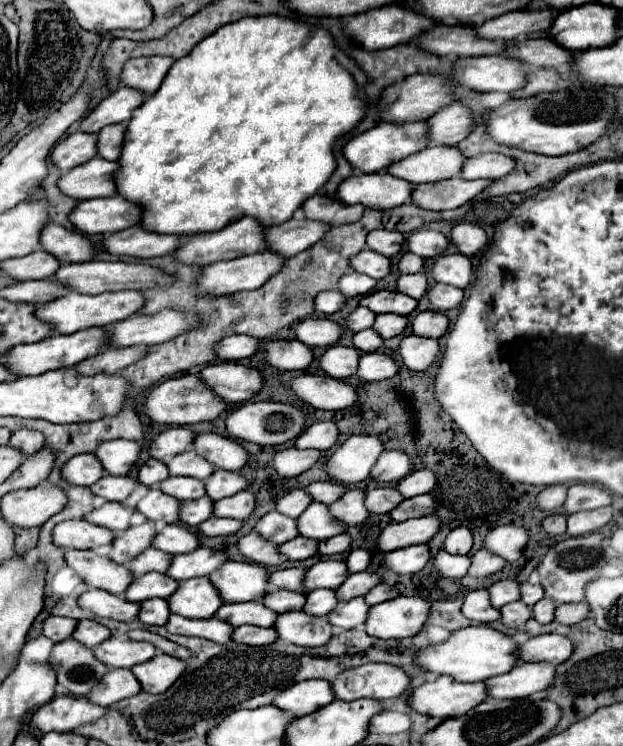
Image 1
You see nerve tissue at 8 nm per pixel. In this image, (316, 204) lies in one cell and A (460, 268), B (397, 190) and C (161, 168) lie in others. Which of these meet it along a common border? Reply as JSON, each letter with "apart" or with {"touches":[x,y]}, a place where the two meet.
{"A":"apart","B":{"touches":[349,203]},"C":{"touches":[308,198]}}

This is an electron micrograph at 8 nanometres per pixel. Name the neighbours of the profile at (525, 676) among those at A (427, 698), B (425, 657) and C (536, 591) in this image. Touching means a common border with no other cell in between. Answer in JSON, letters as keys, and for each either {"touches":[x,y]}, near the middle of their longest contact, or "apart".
{"A":{"touches":[485,690]},"B":{"touches":[500,674]},"C":"apart"}

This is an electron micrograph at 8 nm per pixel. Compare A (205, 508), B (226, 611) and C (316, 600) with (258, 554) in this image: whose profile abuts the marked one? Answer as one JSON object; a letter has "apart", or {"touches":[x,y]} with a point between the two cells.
{"A":"apart","B":"apart","C":"apart"}

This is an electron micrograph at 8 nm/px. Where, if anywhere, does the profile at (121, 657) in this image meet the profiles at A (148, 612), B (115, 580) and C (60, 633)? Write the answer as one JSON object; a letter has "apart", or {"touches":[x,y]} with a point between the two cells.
{"A":"apart","B":"apart","C":"apart"}

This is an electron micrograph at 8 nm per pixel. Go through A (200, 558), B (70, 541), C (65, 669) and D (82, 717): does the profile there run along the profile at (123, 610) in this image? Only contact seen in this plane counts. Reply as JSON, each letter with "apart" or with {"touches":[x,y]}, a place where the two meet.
{"A":"apart","B":"apart","C":"apart","D":"apart"}

